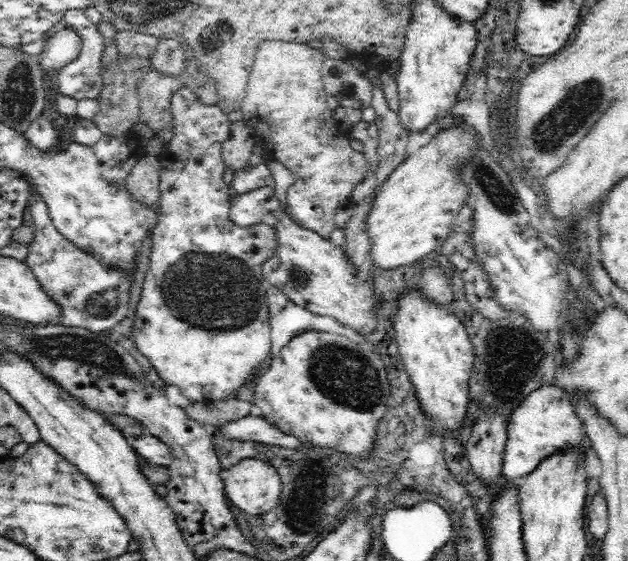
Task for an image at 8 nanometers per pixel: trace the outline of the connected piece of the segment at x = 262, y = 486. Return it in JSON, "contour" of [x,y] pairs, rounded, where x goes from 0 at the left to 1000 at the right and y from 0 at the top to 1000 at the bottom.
{"contour":[[[392,816],[363,836],[354,834],[352,852],[363,889],[385,913],[398,918],[411,918],[436,907],[443,900],[443,889],[451,875],[449,857],[446,857],[446,847],[439,843],[439,836],[411,816]]]}

